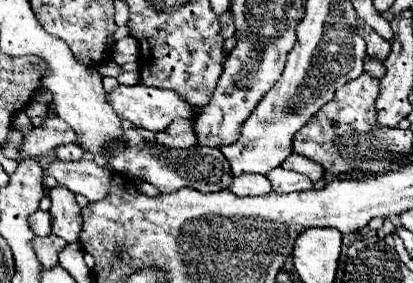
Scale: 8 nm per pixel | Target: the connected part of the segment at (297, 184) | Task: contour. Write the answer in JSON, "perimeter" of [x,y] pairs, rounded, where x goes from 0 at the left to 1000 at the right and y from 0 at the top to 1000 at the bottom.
{"perimeter":[[[685,590],[656,597],[646,611],[646,625],[661,647],[661,668],[671,682],[705,682],[705,675],[743,675],[743,668],[758,668],[758,640],[748,640],[748,625],[738,625],[729,611],[690,604]]]}

